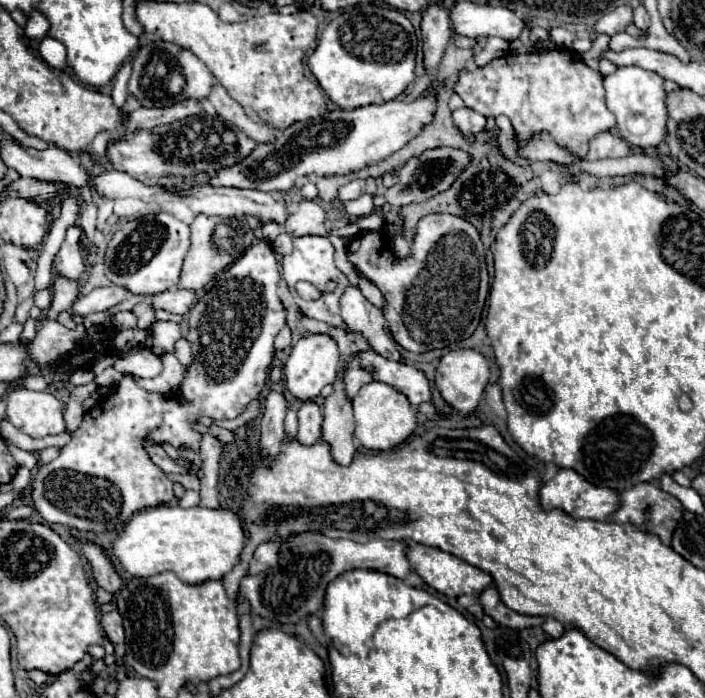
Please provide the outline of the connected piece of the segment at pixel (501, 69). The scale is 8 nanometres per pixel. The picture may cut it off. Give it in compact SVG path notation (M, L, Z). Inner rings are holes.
M569 50L497 58L485 68L461 72L455 92L463 98L465 106L485 116L505 114L521 138L547 130L557 144L571 148L579 156L587 154L587 144L595 134L615 128L615 116L605 106L603 76Z

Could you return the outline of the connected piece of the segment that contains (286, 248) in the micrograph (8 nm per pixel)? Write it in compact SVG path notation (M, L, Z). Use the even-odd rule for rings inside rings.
M279 234L279 238L273 242L273 250L279 254L279 256L285 256L285 254L291 254L293 252L293 244L291 244L291 236L289 234Z

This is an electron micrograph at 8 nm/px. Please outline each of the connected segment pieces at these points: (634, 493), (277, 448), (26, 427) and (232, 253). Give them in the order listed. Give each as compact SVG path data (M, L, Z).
M643 482L641 486L633 486L633 490L625 490L621 494L621 508L615 514L611 514L609 520L617 522L617 524L635 524L641 530L657 534L663 544L671 544L671 536L673 536L673 530L675 530L681 514L683 514L683 506L675 496L663 492L653 482Z
M271 390L265 400L263 400L263 410L261 410L261 454L263 456L273 456L281 452L281 440L285 436L283 430L283 420L287 414L287 400L281 392Z
M15 388L7 392L5 402L9 422L33 438L61 434L65 430L63 404L51 392Z
M199 214L191 224L191 248L185 256L179 286L189 290L203 290L213 278L215 272L221 272L225 266L233 264L241 254L253 244L253 226L257 224L255 218L249 216L235 216L235 218L221 218L221 216L205 216Z

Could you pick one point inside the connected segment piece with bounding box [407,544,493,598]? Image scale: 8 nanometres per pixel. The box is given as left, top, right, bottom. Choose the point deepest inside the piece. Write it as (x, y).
(446, 573)

